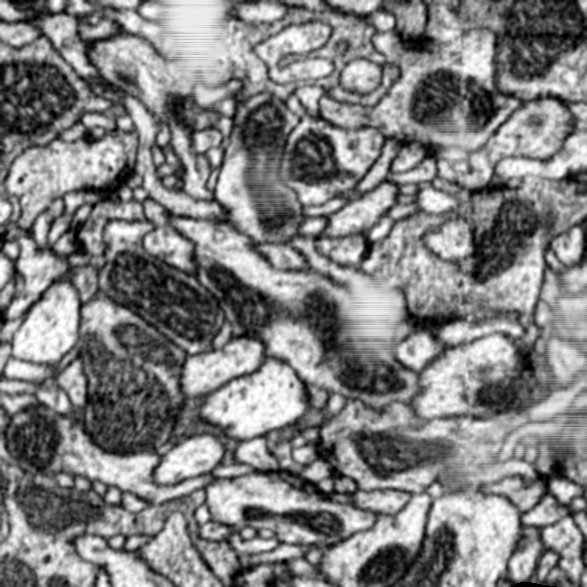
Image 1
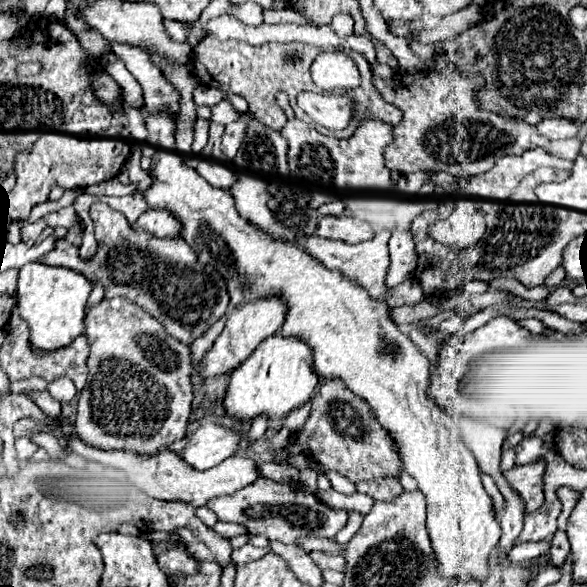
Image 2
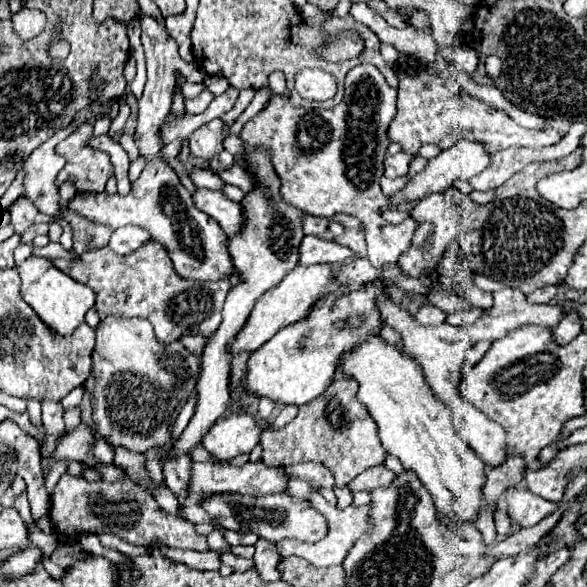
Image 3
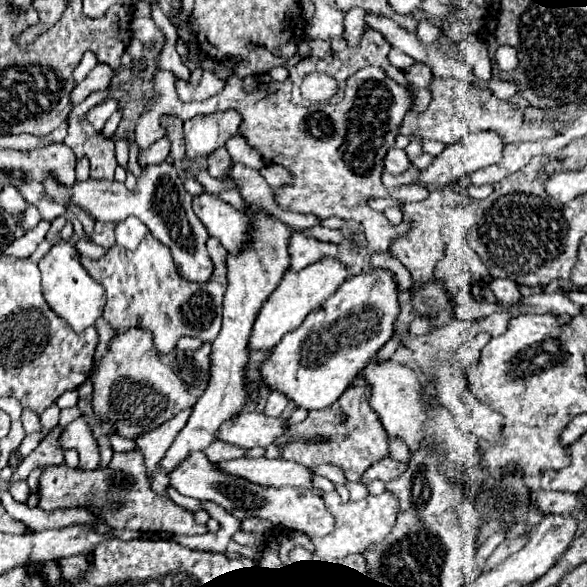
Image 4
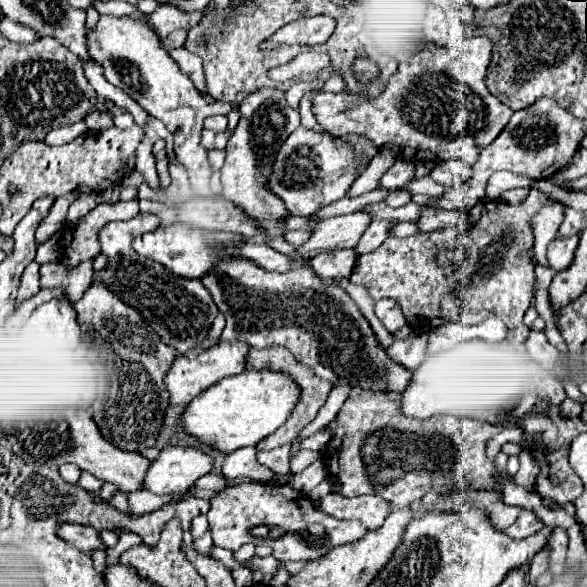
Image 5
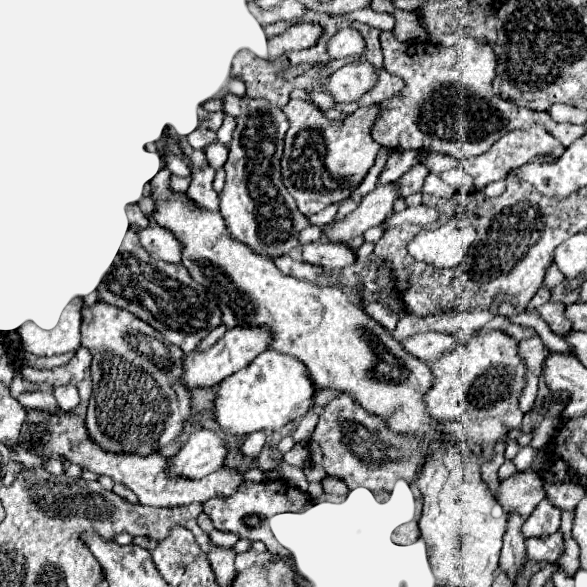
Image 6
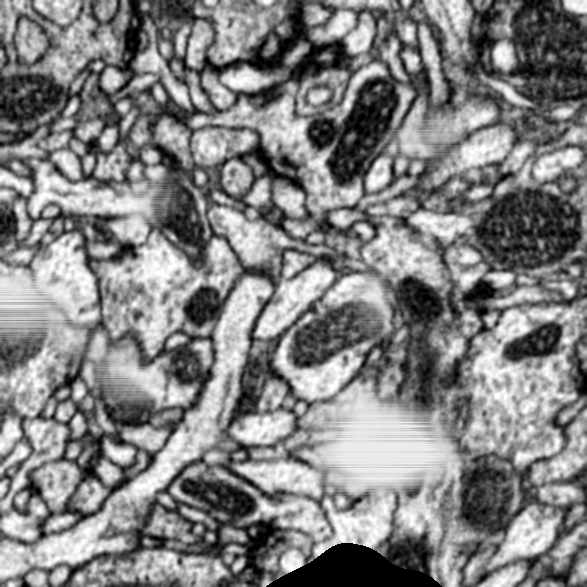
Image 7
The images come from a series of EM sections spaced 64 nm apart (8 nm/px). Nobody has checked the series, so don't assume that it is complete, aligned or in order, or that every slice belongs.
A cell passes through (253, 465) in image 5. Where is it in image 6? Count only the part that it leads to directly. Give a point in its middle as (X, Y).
(254, 444)

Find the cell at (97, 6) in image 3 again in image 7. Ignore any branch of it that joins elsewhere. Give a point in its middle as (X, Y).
(106, 6)

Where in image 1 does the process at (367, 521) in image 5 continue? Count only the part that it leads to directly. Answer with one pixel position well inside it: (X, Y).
(389, 502)

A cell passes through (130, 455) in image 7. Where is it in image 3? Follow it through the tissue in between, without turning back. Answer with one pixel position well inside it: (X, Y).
(128, 509)

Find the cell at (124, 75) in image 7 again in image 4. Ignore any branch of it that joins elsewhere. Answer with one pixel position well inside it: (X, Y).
(101, 78)

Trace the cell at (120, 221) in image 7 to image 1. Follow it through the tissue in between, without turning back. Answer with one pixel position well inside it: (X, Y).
(166, 243)

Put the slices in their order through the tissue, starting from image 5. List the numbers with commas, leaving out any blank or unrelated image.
5, 1, 6, 2, 3, 4, 7

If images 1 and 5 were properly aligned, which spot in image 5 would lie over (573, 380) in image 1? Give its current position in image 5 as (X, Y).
(559, 383)

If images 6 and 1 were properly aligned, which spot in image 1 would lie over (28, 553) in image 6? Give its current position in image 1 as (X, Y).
(32, 566)

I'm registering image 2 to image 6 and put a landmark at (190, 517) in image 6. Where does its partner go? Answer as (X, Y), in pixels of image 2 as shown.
(189, 510)

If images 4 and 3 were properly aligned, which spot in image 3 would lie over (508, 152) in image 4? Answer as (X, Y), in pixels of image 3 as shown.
(505, 156)

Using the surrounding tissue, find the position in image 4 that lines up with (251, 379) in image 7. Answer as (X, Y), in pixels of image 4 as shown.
(258, 381)

